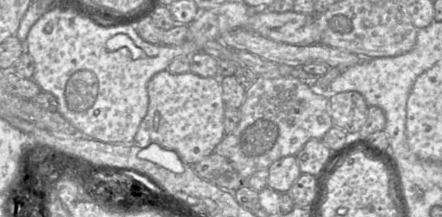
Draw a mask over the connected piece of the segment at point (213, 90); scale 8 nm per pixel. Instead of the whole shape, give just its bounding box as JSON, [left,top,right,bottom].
[133,71,225,165]

